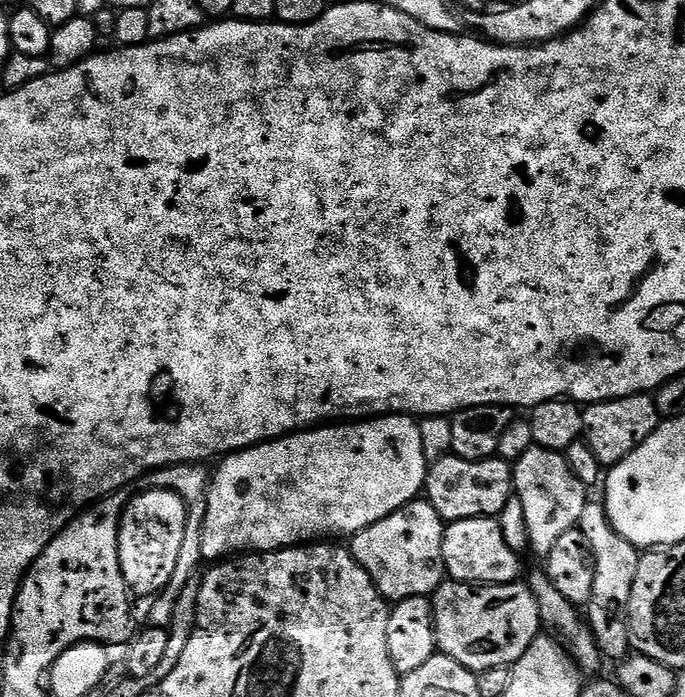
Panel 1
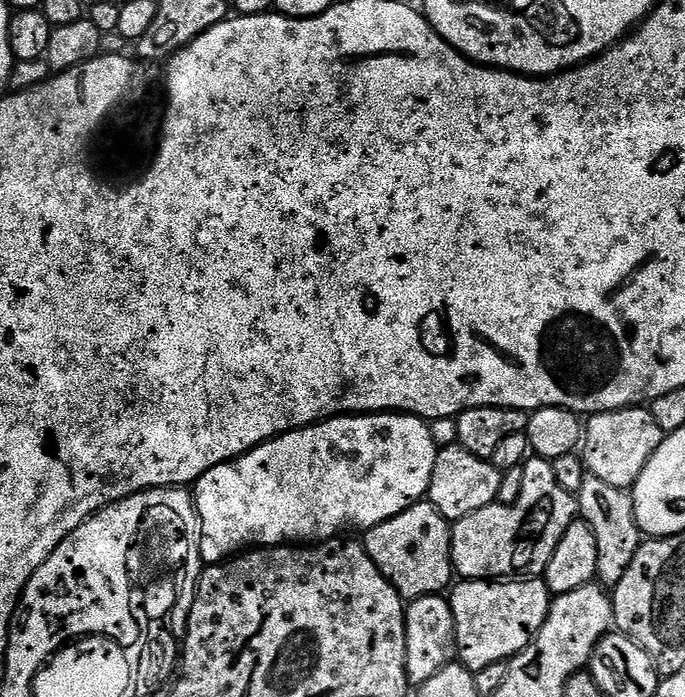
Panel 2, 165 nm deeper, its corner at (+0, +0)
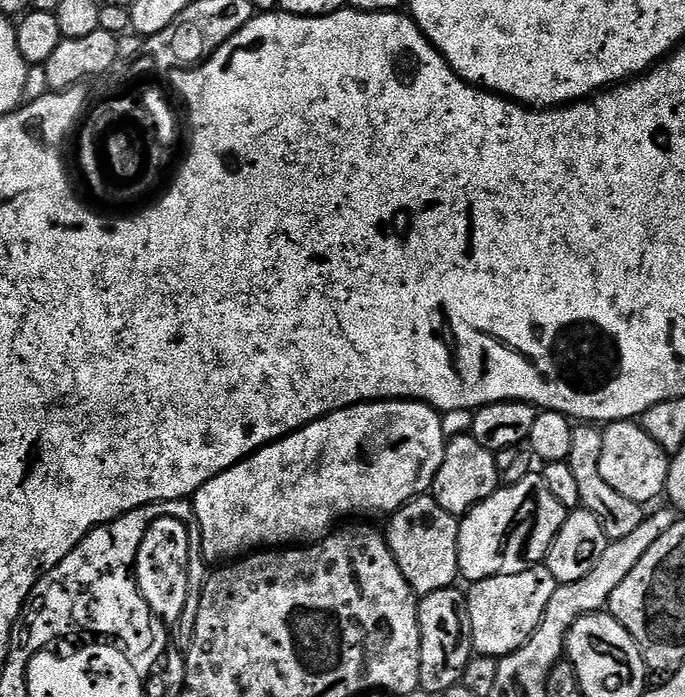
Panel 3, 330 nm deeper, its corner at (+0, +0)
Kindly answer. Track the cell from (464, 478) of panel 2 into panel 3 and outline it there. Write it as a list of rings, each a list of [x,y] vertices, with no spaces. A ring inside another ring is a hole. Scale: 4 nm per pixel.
[[[472,435],[451,437],[444,445],[442,466],[438,466],[438,474],[432,480],[430,494],[451,516],[463,518],[474,506],[478,506],[486,498],[495,494],[501,487],[502,474],[496,465],[496,453],[486,450],[482,442]]]

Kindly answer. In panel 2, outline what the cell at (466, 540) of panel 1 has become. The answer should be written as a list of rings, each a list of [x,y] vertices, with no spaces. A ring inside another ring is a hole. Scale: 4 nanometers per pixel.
[[[529,458],[522,467],[522,494],[518,494],[516,501],[491,504],[451,525],[452,567],[457,577],[465,580],[543,577],[558,542],[562,542],[562,534],[577,519],[578,500],[558,486],[552,461]]]

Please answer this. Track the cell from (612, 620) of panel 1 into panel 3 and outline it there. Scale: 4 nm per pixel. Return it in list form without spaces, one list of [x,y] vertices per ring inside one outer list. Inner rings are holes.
[[[576,426],[572,429],[570,438],[570,454],[567,464],[574,474],[578,485],[578,491],[582,494],[580,507],[590,510],[594,518],[602,524],[602,530],[606,534],[608,541],[618,538],[626,538],[626,534],[638,530],[638,526],[643,522],[646,512],[638,502],[630,502],[630,498],[622,498],[618,490],[612,489],[602,478],[602,473],[598,471],[598,454],[602,452],[602,431],[596,426]]]

